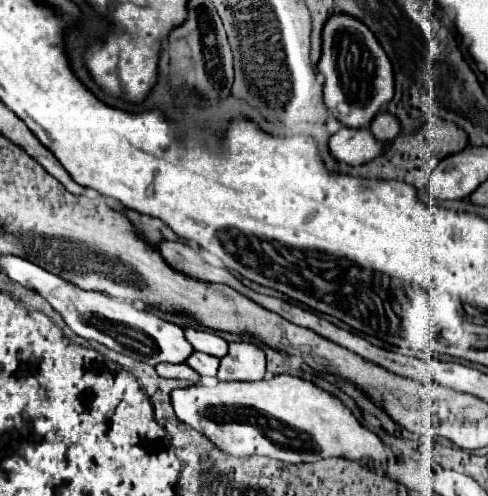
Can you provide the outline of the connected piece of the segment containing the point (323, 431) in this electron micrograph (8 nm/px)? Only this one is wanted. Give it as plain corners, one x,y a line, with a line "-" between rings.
290,373
264,377
254,383
218,381
212,387
192,385
184,389
174,389
170,393
170,399
172,399
174,413
182,423
206,435
206,439
210,439
210,443
214,443
220,451
226,451
226,455
234,455
240,459
258,455
258,457
270,457
288,463
314,463
326,457
344,457
344,459
358,461
364,467
372,467
372,463
390,461
398,457
398,453
386,449
372,431
364,429
356,421
352,411
336,395
324,391
312,381
306,381

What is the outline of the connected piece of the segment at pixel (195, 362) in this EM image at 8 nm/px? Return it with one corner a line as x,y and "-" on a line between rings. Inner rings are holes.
194,351
194,355
190,355
190,359
186,359
186,365
190,365
202,377
216,377
220,359
212,357
212,355
202,355
202,353

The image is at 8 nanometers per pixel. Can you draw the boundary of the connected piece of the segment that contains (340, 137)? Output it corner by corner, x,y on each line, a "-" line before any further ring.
342,127
330,137
330,151
334,159
344,161
348,165
362,165
368,163
370,159
378,157
382,149
386,147
380,139
372,135
370,129
352,129
352,127

